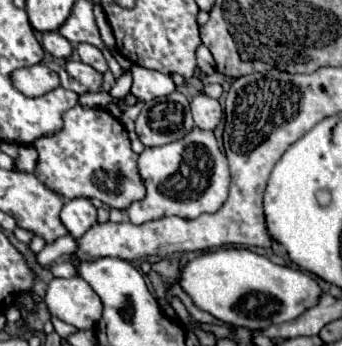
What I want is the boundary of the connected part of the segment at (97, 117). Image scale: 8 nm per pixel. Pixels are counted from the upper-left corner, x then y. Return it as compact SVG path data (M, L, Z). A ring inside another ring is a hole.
M73 106L65 112L65 130L61 134L55 134L53 138L39 138L35 144L35 150L39 152L39 164L35 168L35 176L53 192L63 194L65 198L99 198L109 208L127 210L133 202L145 198L145 186L139 176L137 158L131 150L131 140L127 136L127 130L119 122L119 118L111 116L107 110L85 110L83 106Z

